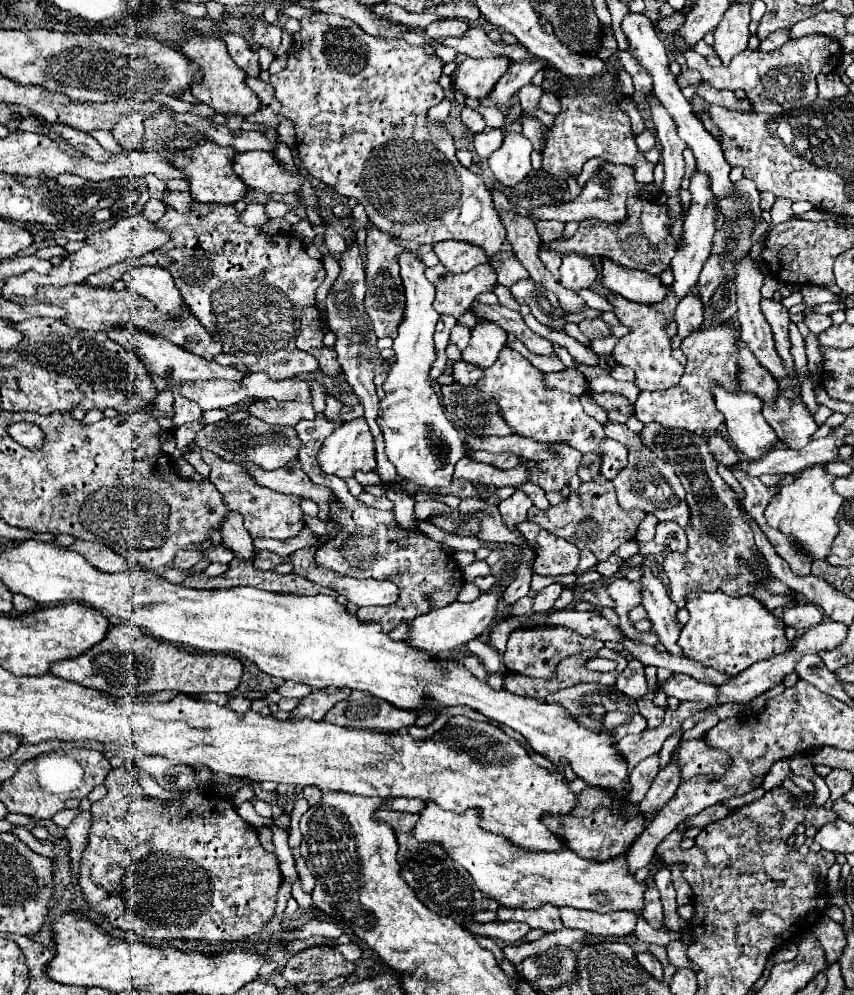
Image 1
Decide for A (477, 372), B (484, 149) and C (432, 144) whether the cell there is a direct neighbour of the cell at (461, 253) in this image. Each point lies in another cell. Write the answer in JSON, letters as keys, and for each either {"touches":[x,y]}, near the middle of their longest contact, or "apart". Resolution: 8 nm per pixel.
{"A":"apart","B":"apart","C":{"touches":[466,242]}}

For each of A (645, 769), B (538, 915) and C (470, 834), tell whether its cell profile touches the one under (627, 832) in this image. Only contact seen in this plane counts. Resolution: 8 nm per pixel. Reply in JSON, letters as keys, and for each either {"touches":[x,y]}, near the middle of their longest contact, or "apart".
{"A":{"touches":[631,802]},"B":"apart","C":{"touches":[592,858]}}

